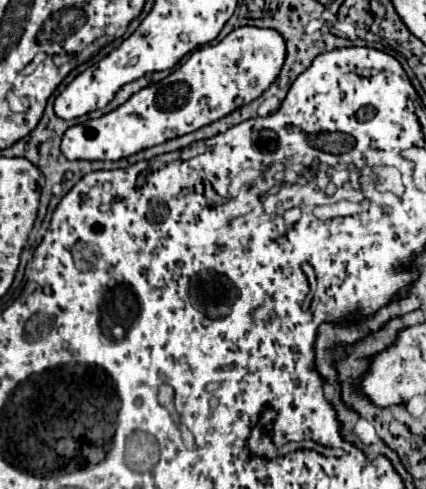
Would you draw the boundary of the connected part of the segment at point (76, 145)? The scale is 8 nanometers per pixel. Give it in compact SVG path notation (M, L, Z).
M241 26L227 34L221 42L197 48L185 64L181 64L175 72L171 72L165 80L143 88L139 94L133 94L125 104L115 108L113 112L87 120L83 124L71 126L61 142L61 152L67 160L121 160L135 152L147 150L151 146L163 144L171 138L195 132L233 110L249 104L251 100L259 98L279 76L281 66L285 62L285 40L277 30L271 28L255 28L255 26Z

